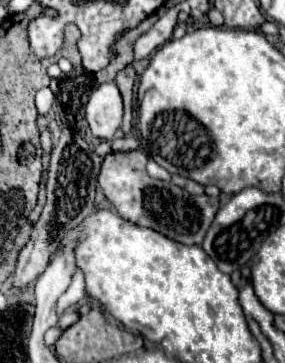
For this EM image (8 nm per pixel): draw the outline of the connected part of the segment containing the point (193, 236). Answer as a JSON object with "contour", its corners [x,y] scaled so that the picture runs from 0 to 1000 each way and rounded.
{"contour":[[[498,413],[386,419],[365,435],[358,468],[344,479],[344,507],[365,540],[393,556],[393,567],[435,606],[498,628],[533,628],[632,672],[702,672],[730,623],[744,617],[744,601],[758,595],[758,579],[772,573],[765,545],[737,545],[723,534],[674,540],[604,501],[589,507],[526,490],[512,474],[512,446],[519,430]]]}

